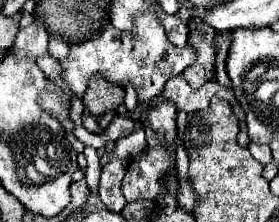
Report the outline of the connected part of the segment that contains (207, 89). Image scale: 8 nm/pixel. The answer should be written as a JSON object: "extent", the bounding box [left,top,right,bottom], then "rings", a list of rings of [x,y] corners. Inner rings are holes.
{"extent":[162,76,234,112],"rings":[[[176,76],[172,80],[168,80],[168,84],[164,86],[164,92],[162,92],[164,98],[168,98],[178,110],[184,110],[184,112],[198,112],[198,110],[204,110],[212,96],[218,96],[218,98],[226,98],[230,104],[234,102],[234,92],[220,86],[216,80],[212,82],[206,82],[202,88],[194,90],[186,84],[186,80],[182,76]]]}

